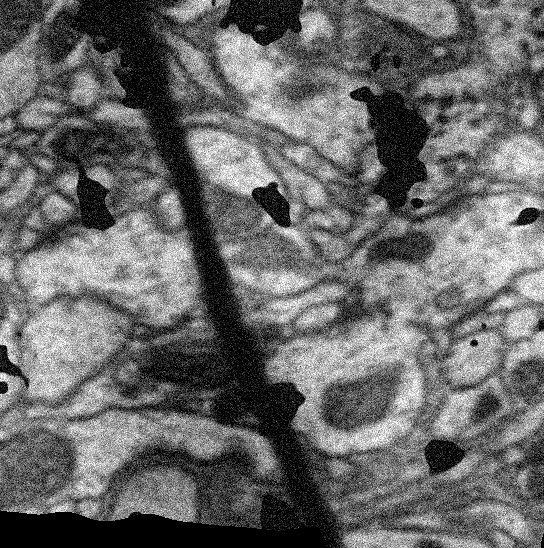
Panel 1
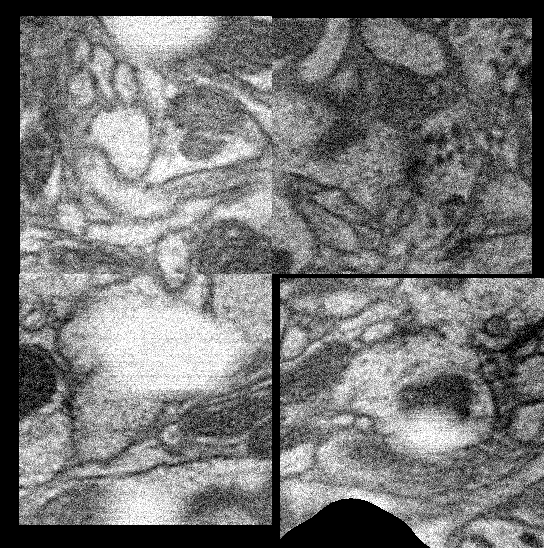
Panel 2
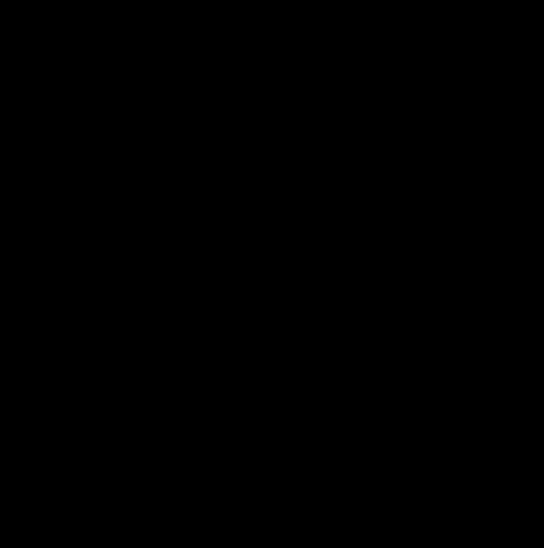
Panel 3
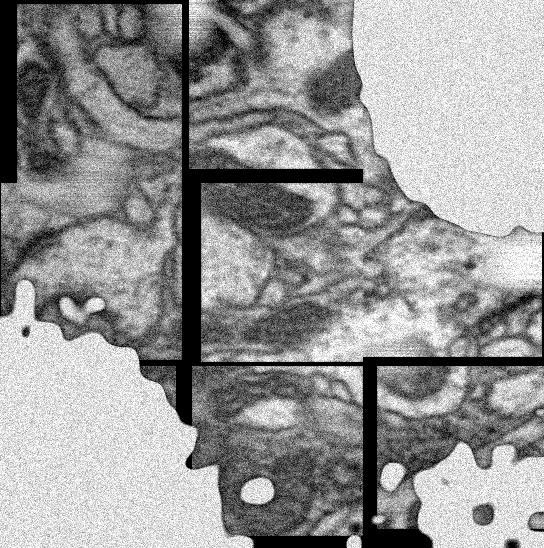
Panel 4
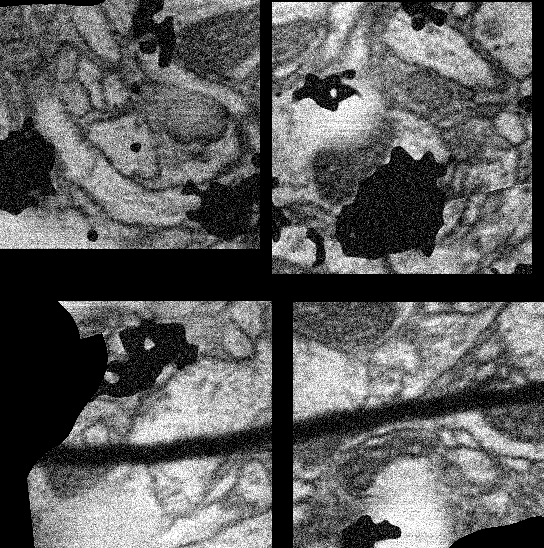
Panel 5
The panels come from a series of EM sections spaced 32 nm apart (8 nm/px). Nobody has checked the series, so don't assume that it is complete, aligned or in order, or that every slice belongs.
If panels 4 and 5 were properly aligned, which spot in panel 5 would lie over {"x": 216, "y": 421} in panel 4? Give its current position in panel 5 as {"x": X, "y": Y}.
{"x": 350, "y": 498}

